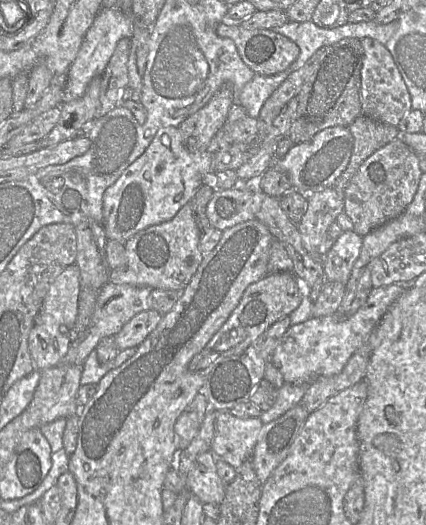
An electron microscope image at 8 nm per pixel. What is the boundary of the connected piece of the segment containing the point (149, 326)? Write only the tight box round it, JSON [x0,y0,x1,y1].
[114,309,163,351]

